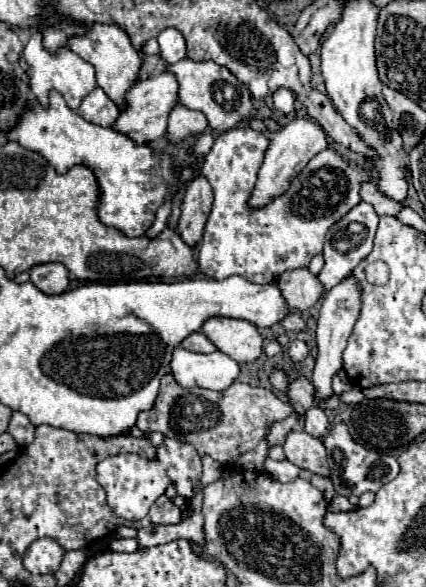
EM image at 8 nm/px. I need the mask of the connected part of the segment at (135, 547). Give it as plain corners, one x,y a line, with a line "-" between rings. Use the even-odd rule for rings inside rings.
111,539
111,549
119,553
133,553
139,551
141,545
137,543
137,539

